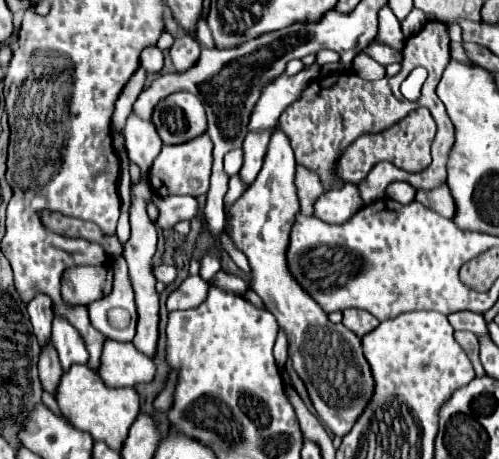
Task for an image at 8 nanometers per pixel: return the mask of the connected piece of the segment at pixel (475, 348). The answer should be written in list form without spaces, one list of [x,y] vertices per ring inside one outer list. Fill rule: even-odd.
[[[455,332],[455,340],[459,342],[459,346],[467,352],[473,368],[475,368],[475,374],[477,376],[483,376],[483,366],[481,366],[481,360],[479,360],[479,340],[473,332]]]

